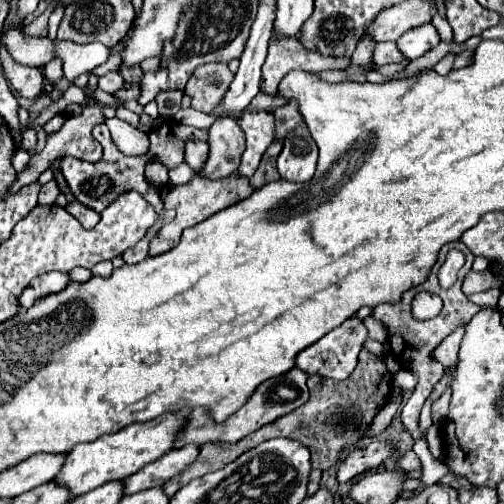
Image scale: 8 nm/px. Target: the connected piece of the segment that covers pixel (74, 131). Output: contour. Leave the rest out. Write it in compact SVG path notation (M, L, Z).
M85 105L85 109L81 111L79 117L69 117L69 119L65 121L65 125L63 125L57 133L53 133L53 135L47 137L47 145L45 145L45 149L43 149L41 153L37 153L37 155L31 157L29 169L25 169L23 173L17 175L17 181L13 183L11 191L17 191L19 187L37 181L39 175L41 175L45 169L49 169L49 167L53 165L55 159L61 159L63 155L73 155L73 157L83 159L83 161L97 161L97 159L101 157L101 151L103 151L103 149L101 149L99 143L93 139L91 129L93 129L97 123L101 123L101 121L103 121L103 113L101 113L101 109L99 109L97 105Z

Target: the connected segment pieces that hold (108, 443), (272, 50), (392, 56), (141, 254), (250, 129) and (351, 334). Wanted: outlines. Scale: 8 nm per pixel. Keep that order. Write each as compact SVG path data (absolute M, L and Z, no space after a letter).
M173 411L171 415L161 415L159 419L151 419L151 423L131 423L131 427L123 427L113 435L103 435L91 443L75 445L69 451L61 473L55 477L57 483L69 487L69 491L77 497L103 483L115 479L127 479L129 475L137 473L147 463L163 457L171 451L171 443L175 443L175 435L179 435L179 427L183 427L183 419L187 419L187 411Z
M271 37L269 43L269 55L263 65L263 77L261 77L261 91L267 95L277 93L279 81L293 69L303 71L325 71L325 69L347 69L351 65L349 59L337 57L329 59L319 53L307 51L297 39L275 39Z
M383 41L383 43L375 45L373 61L375 61L375 65L385 65L385 63L403 63L407 59L403 59L403 53L399 51L397 43Z
M147 235L147 237L145 237L145 239L141 239L133 249L125 251L125 253L123 253L125 263L133 265L133 263L137 263L137 261L147 259L147 257L149 257L149 243L151 243L151 239L153 239L153 237L155 237L155 235Z
M245 109L245 113L241 115L241 129L247 137L247 149L241 157L241 165L237 173L251 177L259 167L261 155L275 139L275 121L273 121L273 115L267 111Z
M351 317L343 325L329 331L325 337L321 337L317 343L303 349L297 355L295 365L299 369L303 369L307 375L323 375L323 377L331 377L331 379L337 379L337 381L347 379L357 365L357 355L359 355L365 339L367 339L367 329L365 329L363 321L359 321L357 317Z

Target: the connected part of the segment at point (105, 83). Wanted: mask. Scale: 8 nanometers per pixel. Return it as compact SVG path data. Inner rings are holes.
M109 71L109 73L105 73L103 77L99 77L99 87L103 89L103 91L107 91L107 93L115 93L115 91L119 91L121 87L123 87L123 83L125 83L125 79L119 75L119 71Z

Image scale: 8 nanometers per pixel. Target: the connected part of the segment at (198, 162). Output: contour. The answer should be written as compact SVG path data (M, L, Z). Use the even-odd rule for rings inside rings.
M193 139L193 141L187 143L187 147L185 147L185 161L195 173L199 173L199 167L203 167L203 163L207 161L207 151L209 151L209 147L203 141Z

